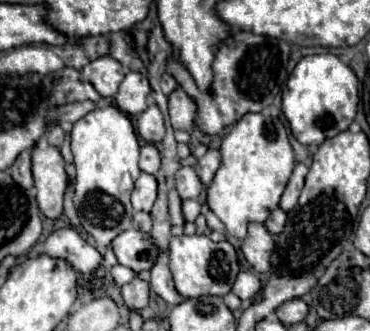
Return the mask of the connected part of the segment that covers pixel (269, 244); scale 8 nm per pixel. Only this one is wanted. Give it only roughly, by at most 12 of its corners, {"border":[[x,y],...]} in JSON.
{"border":[[250,222],[242,240],[246,262],[256,272],[270,270],[274,240],[264,224]]}

